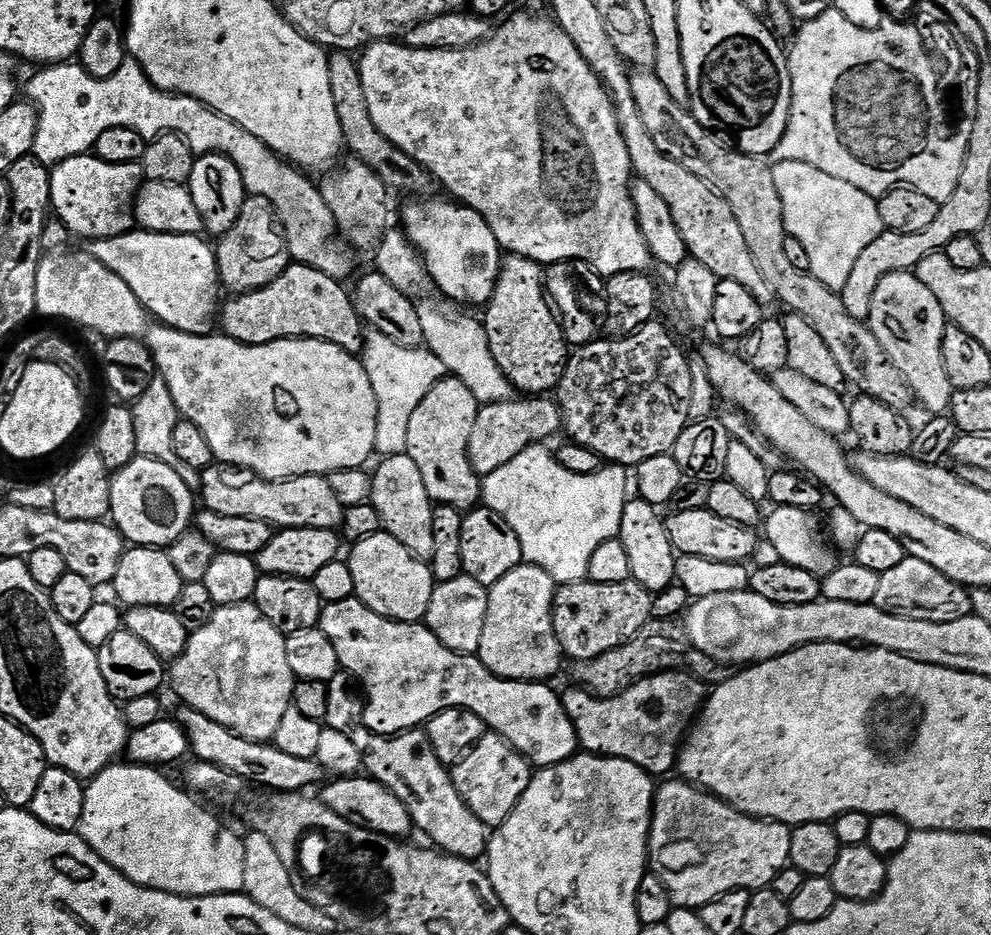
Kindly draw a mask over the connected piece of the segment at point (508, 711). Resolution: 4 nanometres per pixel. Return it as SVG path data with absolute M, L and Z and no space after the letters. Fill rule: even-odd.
M355 598L343 600L342 602L334 602L333 604L325 604L322 611L320 611L318 627L321 632L326 634L326 638L330 638L330 642L334 646L334 654L338 654L338 662L340 663L341 669L343 669L349 677L355 678L355 676L357 676L357 678L360 679L360 684L364 687L365 692L363 692L363 695L366 697L362 719L364 725L368 727L368 731L375 734L375 736L398 736L401 732L411 732L419 729L421 726L427 725L428 720L438 714L442 714L442 710L446 710L447 708L468 708L474 714L478 714L478 718L482 718L482 722L487 731L496 732L501 738L508 740L510 746L514 746L514 750L518 750L528 759L528 763L535 766L537 769L548 768L551 764L560 764L563 760L569 760L570 757L577 755L578 741L576 739L576 731L564 709L561 693L559 691L556 693L554 689L548 688L552 686L549 686L547 683L533 682L530 680L503 680L502 677L495 676L495 674L480 661L479 655L463 656L460 652L455 652L446 646L442 646L442 642L438 642L436 635L423 623L407 624L406 622L398 622L390 618L382 618L382 614L374 614L374 610L370 610L361 600Z

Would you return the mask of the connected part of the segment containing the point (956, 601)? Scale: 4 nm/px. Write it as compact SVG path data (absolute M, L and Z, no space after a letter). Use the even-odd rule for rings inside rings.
M906 558L898 566L894 566L894 570L880 573L878 594L874 603L877 608L892 612L895 616L930 622L958 622L958 618L973 615L969 589L955 584L953 580L934 570L934 566L911 558Z

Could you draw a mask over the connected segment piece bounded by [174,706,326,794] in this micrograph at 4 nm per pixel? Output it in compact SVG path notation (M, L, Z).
M187 706L181 709L180 713L175 713L174 718L180 723L182 730L186 730L191 755L201 764L213 764L232 772L249 785L261 784L262 787L269 788L269 793L272 794L304 792L311 789L308 788L311 784L319 785L325 779L324 767L315 759L294 758L291 754L286 754L286 750L278 750L275 743L259 744L250 738L242 738L226 726L206 718L206 714L198 710Z

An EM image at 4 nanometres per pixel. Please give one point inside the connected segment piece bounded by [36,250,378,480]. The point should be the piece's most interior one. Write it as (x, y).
(290, 408)

